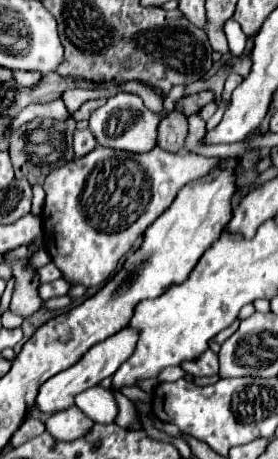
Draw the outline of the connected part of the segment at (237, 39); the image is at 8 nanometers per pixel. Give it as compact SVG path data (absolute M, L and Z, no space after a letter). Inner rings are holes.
M233 19L225 21L225 35L229 41L231 55L243 55L243 51L247 49L247 35L241 31L237 21L233 21Z

